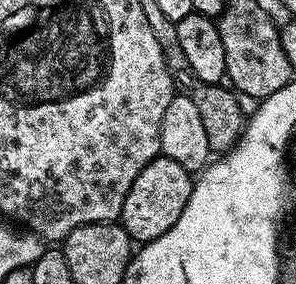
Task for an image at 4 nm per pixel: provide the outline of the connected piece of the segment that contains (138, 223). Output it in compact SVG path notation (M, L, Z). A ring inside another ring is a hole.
M163 154L154 157L146 166L146 170L142 170L138 178L134 178L134 186L130 186L120 211L119 223L128 231L128 237L133 242L145 245L154 238L166 234L166 230L170 230L170 226L178 222L182 210L186 210L186 202L190 202L193 183L193 173L178 166L174 158Z

